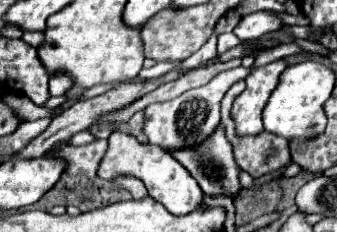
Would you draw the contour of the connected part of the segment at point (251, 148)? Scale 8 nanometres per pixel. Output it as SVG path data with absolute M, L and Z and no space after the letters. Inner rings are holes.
M238 80L232 84L232 88L224 94L222 100L222 124L228 140L234 146L234 160L236 164L250 172L250 176L258 178L264 174L272 174L286 166L290 160L290 148L284 142L284 138L274 136L270 132L260 132L258 136L244 136L238 138L234 130L234 120L230 118L230 106L234 98L244 90L244 80Z

